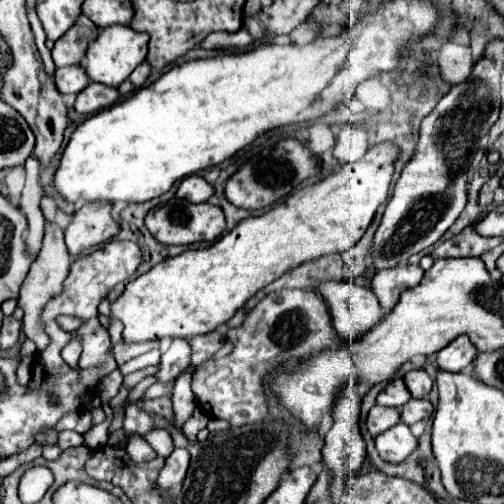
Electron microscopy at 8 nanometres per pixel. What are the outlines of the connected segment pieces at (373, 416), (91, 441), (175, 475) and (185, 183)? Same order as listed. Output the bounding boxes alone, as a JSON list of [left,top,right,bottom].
[[366,404,400,436],[84,426,109,450],[160,448,190,488],[176,176,214,202]]

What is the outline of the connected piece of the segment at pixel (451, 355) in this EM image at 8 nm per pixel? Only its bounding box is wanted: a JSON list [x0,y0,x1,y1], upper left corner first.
[438,334,476,372]

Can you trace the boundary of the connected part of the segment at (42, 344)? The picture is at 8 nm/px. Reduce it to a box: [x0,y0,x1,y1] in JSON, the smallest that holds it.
[18,222,70,352]

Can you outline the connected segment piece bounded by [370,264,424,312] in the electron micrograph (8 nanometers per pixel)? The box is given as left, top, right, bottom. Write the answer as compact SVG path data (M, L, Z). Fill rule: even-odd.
M396 266L396 268L386 268L378 270L372 278L372 292L376 294L380 306L384 312L390 312L394 304L398 302L398 296L402 290L412 288L420 284L424 270L420 266Z

